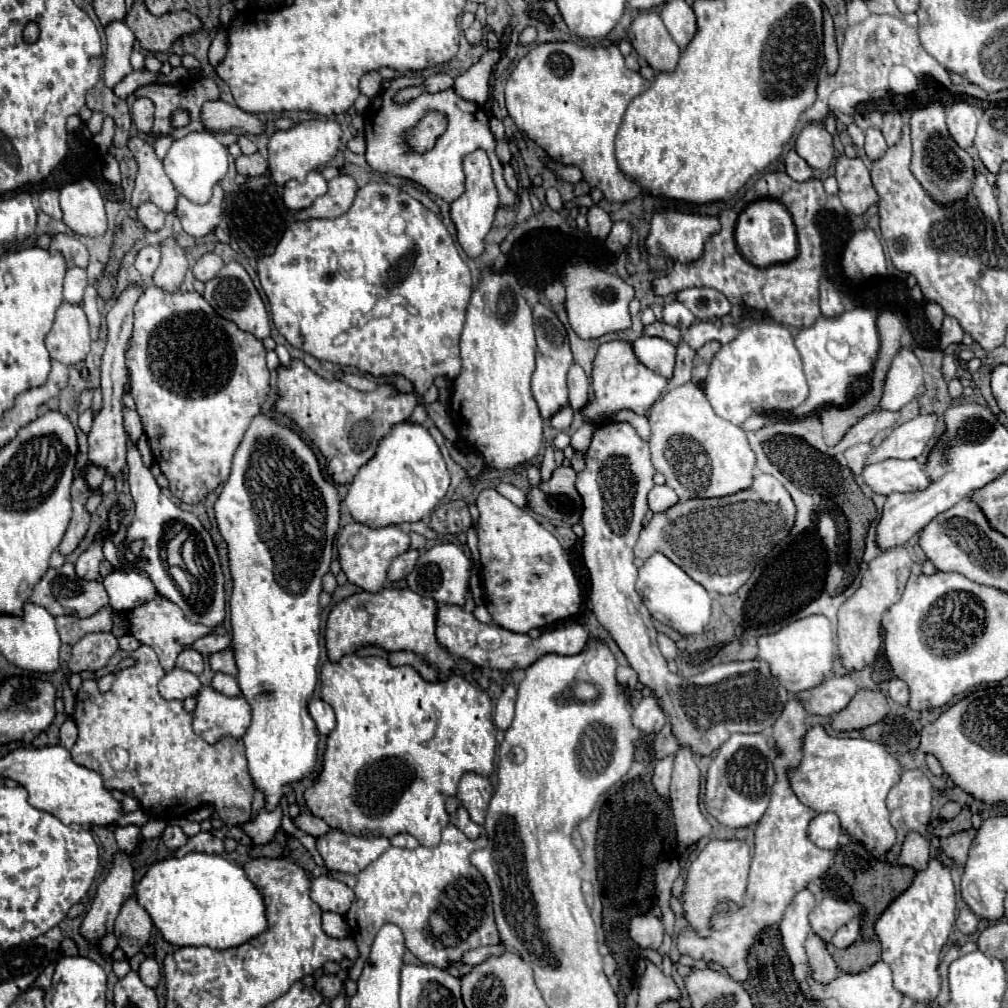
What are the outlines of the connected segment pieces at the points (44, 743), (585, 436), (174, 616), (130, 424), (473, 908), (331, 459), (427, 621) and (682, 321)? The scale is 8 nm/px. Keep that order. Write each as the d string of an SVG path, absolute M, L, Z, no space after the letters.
M59 713L57 717L55 717L55 721L51 723L51 727L47 729L47 731L43 731L35 741L33 741L33 745L35 747L51 747L51 745L55 745L55 743L59 743L59 729L61 729L61 725L67 721L67 715L65 713Z
M585 421L585 423L573 433L573 437L571 437L571 445L573 445L573 449L579 451L579 453L585 453L587 447L589 447L589 443L591 443L593 431L595 431L595 425Z
M159 595L159 599L155 599L155 603L143 603L143 607L135 607L135 611L127 611L127 621L129 621L129 633L141 643L141 645L149 645L161 661L161 667L165 671L171 671L175 667L177 655L189 647L191 643L195 643L195 639L201 639L203 635L211 633L211 629L203 627L203 625L195 625L189 623L183 617L183 611L171 603L169 599L163 599L163 595Z
M127 407L123 409L123 427L125 427L125 433L127 433L127 437L131 439L131 443L137 445L139 437L143 435L143 429L141 429L141 421L139 421L137 411L127 409Z
M447 825L435 847L419 845L413 851L389 847L357 875L329 871L333 879L347 883L355 891L355 901L345 917L361 959L367 959L373 939L385 923L401 925L399 929L403 931L407 949L421 963L441 969L459 963L463 953L471 949L499 943L489 887L469 861L475 849L475 841L467 839L455 825Z
M297 359L291 361L289 369L279 367L277 391L281 399L275 409L293 417L303 433L315 441L327 457L327 471L337 485L349 485L357 471L375 457L379 441L385 439L395 425L407 423L417 405L415 395L395 393L389 385L379 385L373 393L363 393L337 379L329 383Z
M381 589L379 593L355 593L333 607L327 619L327 653L329 661L337 663L343 655L351 653L351 647L377 645L385 651L413 651L423 655L427 663L439 667L441 679L447 679L455 667L455 659L447 649L443 649L435 637L437 621L437 603L425 599L411 589Z
M671 301L663 307L663 323L667 323L667 325L687 329L687 327L691 327L693 321L695 321L695 317L691 315L691 311L685 305L681 305L679 301Z

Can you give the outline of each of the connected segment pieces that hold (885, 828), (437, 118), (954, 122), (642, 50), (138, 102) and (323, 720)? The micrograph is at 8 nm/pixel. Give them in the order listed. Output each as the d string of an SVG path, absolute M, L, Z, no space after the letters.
M811 727L805 735L803 761L799 769L789 773L795 795L817 813L835 813L841 819L841 827L867 849L887 855L897 843L895 829L889 821L889 809L885 805L887 793L901 779L903 765L889 755L881 743L867 739L839 739L829 737L823 727Z
M427 113L419 125L409 133L407 141L415 151L427 151L435 139L445 131L445 117L441 113Z
M955 101L951 107L947 107L947 127L959 147L971 147L977 131L975 107L965 101Z
M639 13L631 23L629 41L655 71L673 71L677 67L681 49L671 39L667 27L657 13Z
M135 99L133 109L131 109L131 117L133 117L133 123L137 125L139 131L151 135L151 127L153 127L153 103L149 99Z
M313 697L311 703L309 703L309 715L315 721L317 731L321 735L329 735L333 731L333 727L335 727L335 713L333 713L329 703L325 703L319 697Z

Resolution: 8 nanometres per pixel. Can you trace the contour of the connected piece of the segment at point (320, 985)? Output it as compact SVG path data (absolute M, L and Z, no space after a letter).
M323 975L323 977L319 977L317 979L317 983L315 983L315 989L325 997L325 999L333 999L337 993L339 993L339 989L341 989L341 981L337 979L337 977L333 977L333 975Z

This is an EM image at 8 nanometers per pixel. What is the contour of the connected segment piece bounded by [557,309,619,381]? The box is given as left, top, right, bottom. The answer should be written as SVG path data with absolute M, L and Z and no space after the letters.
M559 309L557 315L559 315L559 319L563 321L563 325L565 325L567 331L569 331L573 361L585 369L585 373L587 373L587 377L589 377L589 381L591 381L591 363L595 361L595 351L597 351L597 347L599 347L601 343L607 343L607 341L613 341L613 339L619 339L619 337L617 337L617 335L605 335L605 337L601 337L601 339L587 339L587 341L581 341L581 339L571 331L571 327L567 325L565 309Z

